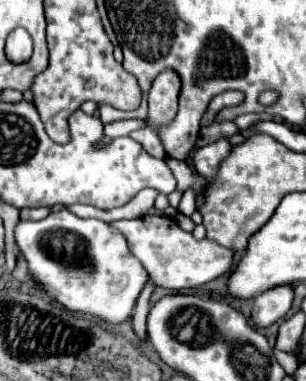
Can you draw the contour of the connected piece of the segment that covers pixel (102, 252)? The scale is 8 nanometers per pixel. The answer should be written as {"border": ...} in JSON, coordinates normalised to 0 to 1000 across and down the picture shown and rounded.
{"border":[[[203,546],[144,577],[52,593],[52,640],[137,761],[235,819],[294,824],[366,856],[431,835],[444,787],[490,735],[477,703],[412,661],[412,630],[333,577],[268,577]]]}

